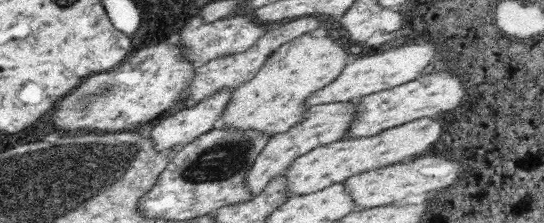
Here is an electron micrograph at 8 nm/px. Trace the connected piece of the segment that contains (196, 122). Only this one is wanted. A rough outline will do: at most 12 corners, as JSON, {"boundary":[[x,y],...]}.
{"boundary":[[232,90],[163,119],[150,131],[156,153],[212,131]]}

